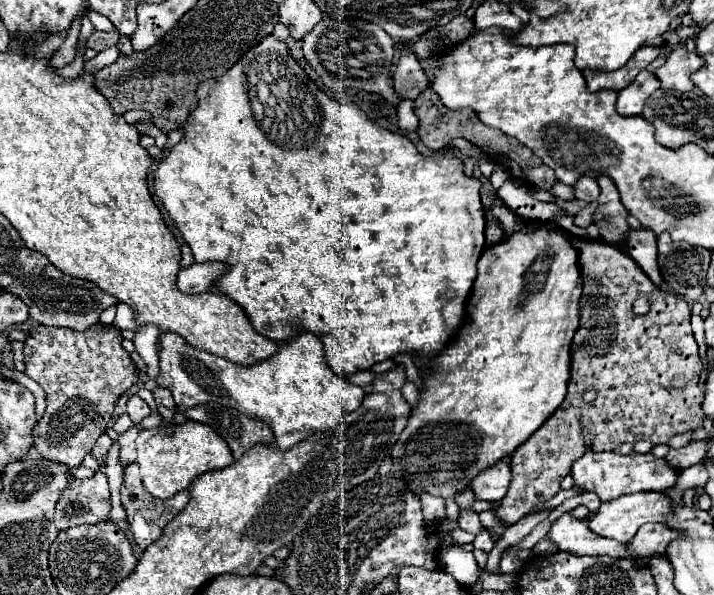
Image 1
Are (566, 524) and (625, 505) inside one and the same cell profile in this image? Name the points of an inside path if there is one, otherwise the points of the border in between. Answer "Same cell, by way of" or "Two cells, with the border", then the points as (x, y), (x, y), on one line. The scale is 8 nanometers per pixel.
Two cells, with the border (597, 512), (596, 517), (591, 519), (589, 523), (590, 530), (598, 534), (598, 536), (611, 538), (613, 541), (626, 545)

